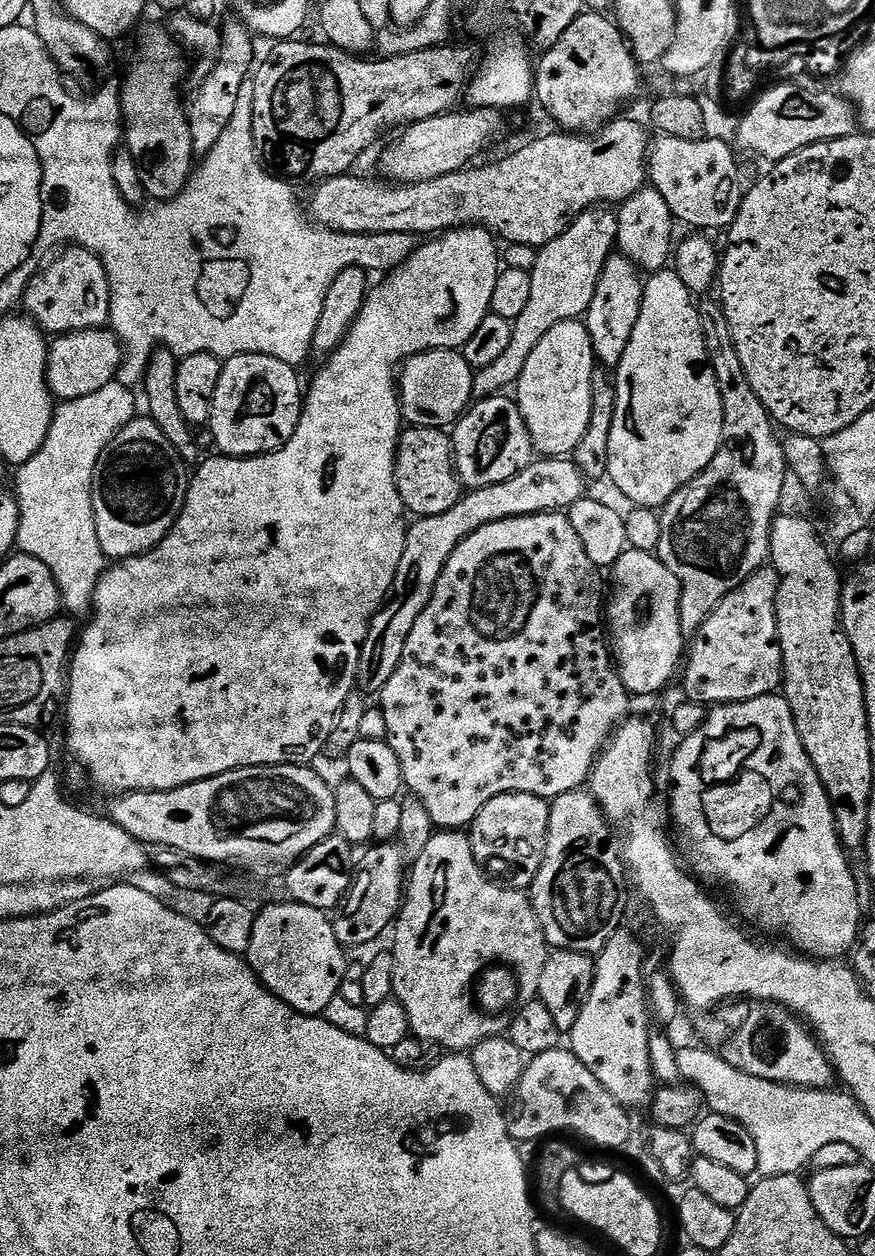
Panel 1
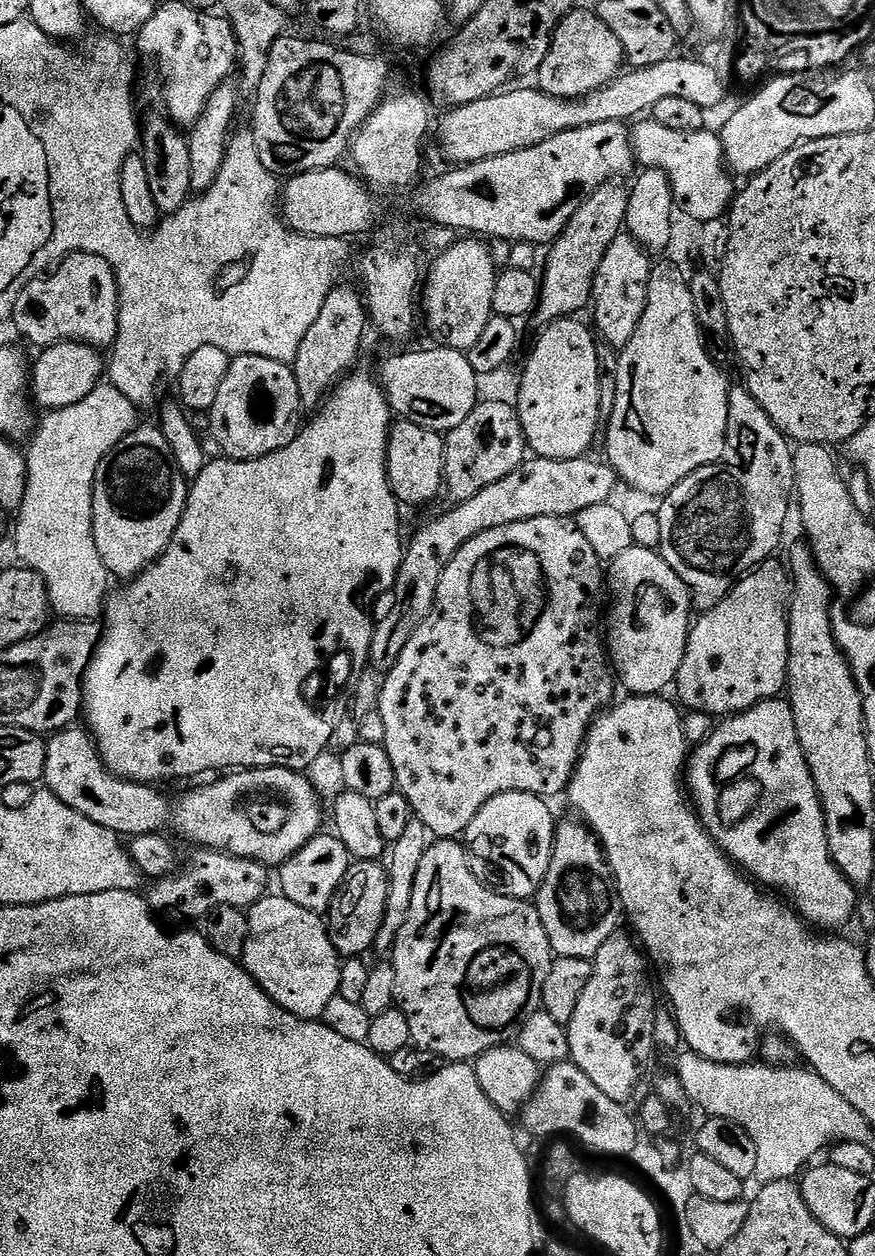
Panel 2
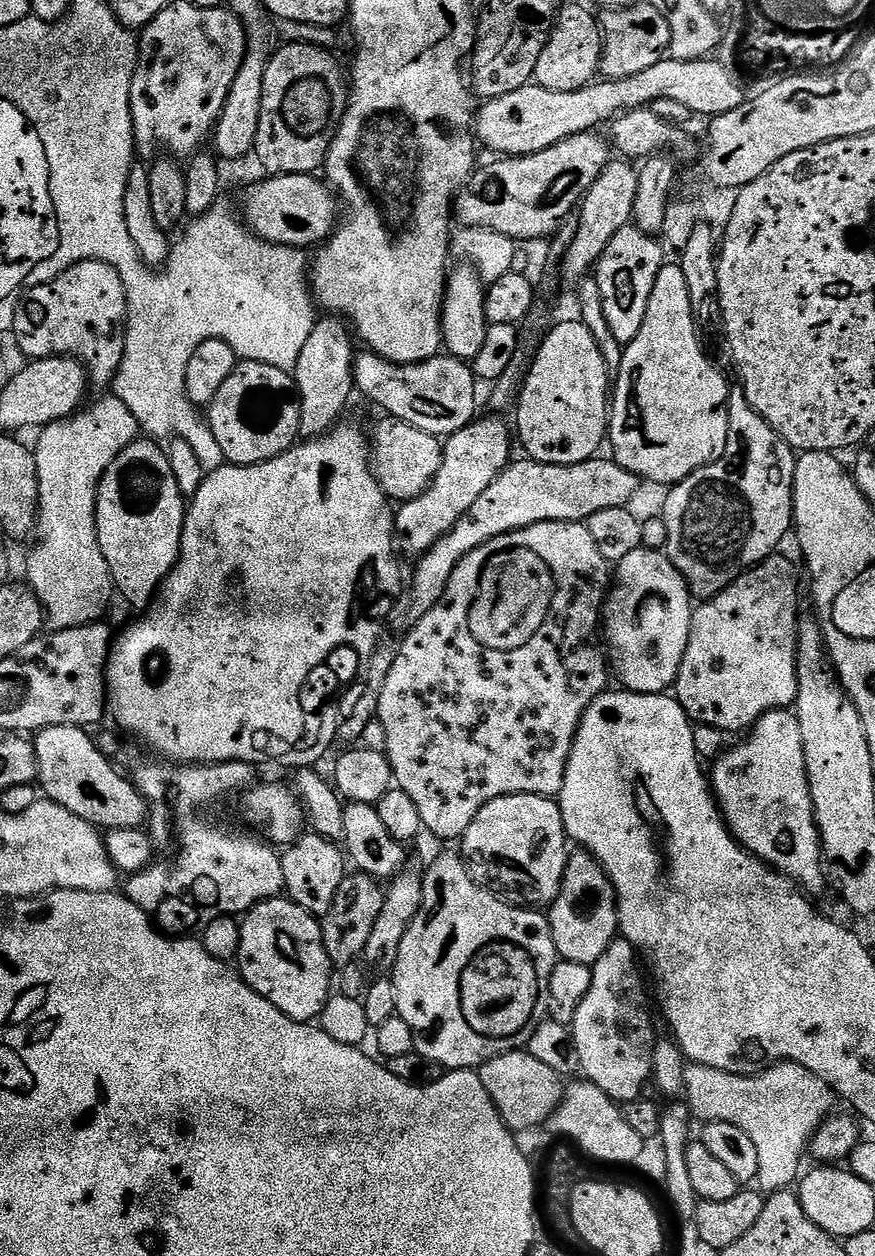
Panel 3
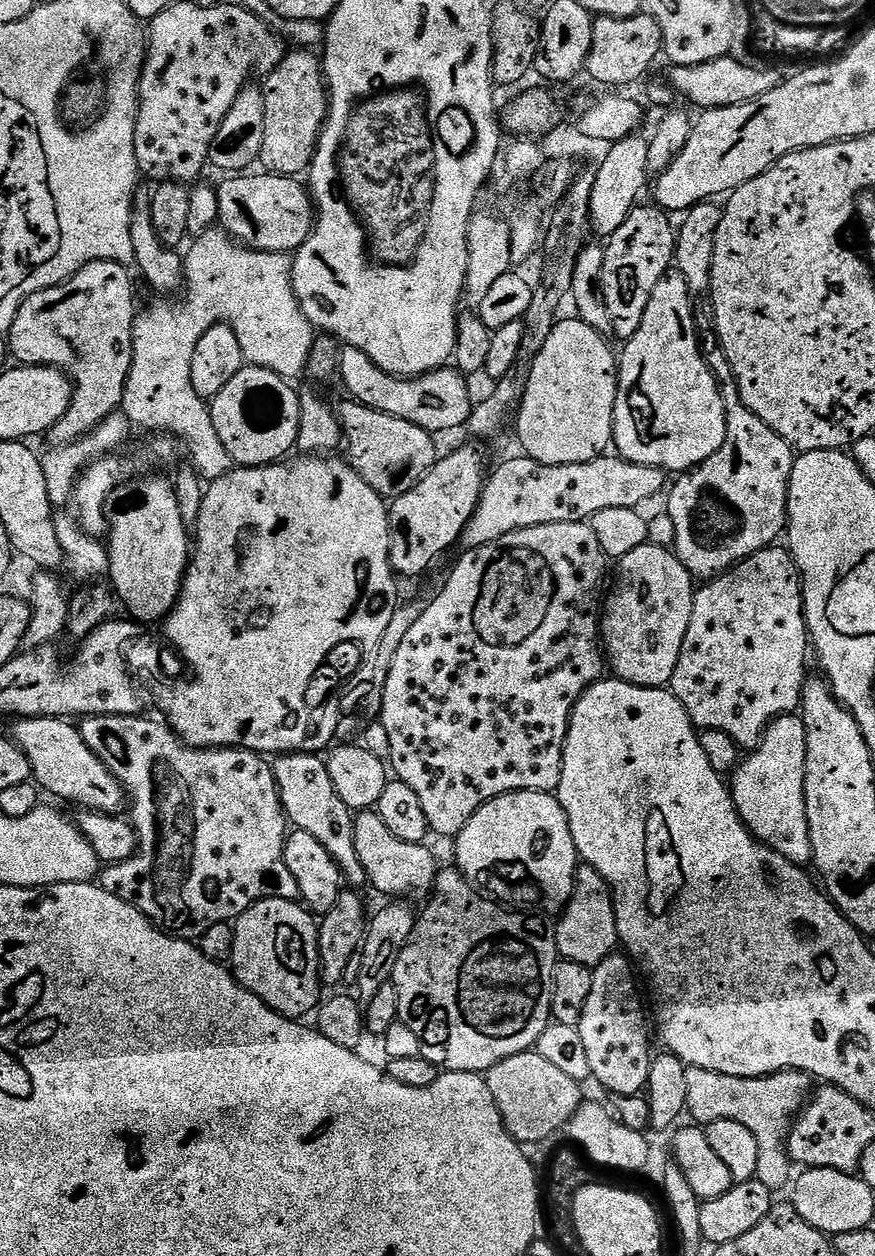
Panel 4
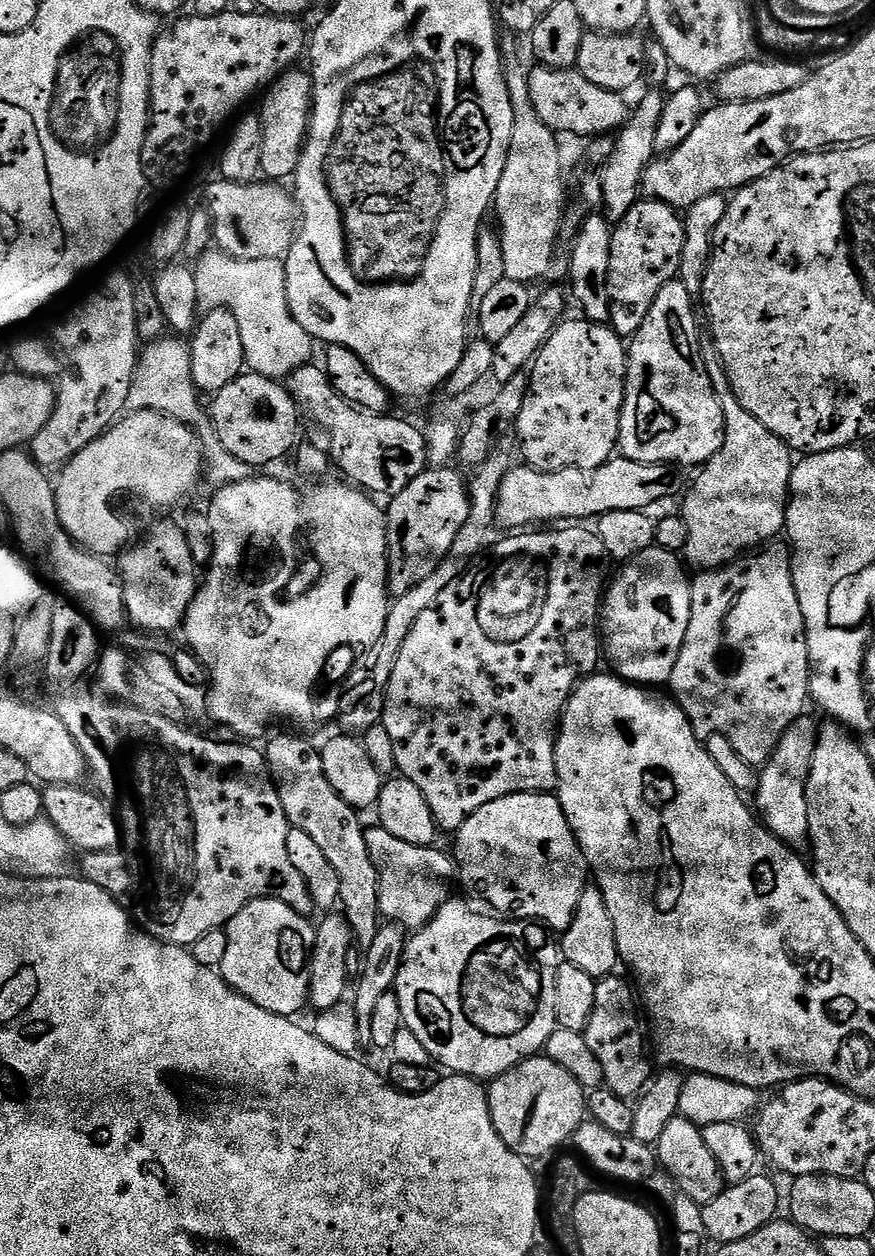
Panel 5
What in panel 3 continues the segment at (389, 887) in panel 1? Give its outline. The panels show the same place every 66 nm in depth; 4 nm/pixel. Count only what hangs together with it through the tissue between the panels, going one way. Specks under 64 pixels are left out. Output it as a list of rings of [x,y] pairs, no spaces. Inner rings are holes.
[[[359,870],[353,873],[353,876],[352,873],[345,875],[342,886],[338,886],[338,894],[334,894],[334,906],[330,906],[328,913],[322,917],[326,954],[336,970],[355,965],[363,957],[384,901],[385,889],[376,885],[379,884],[377,877],[367,876]]]

